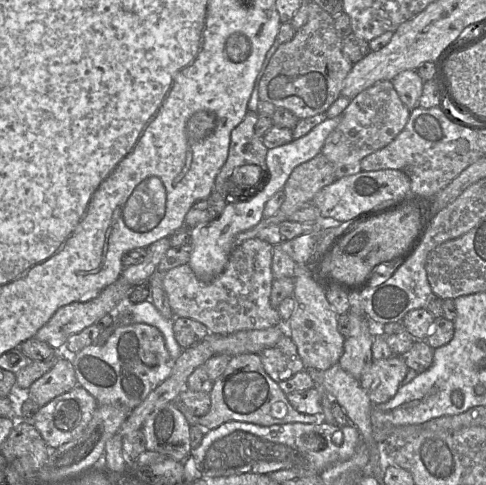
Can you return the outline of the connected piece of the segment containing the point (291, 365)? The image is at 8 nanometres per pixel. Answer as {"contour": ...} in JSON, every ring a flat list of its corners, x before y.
{"contour":[[282,336,276,345,259,353,267,374,277,383,305,370,297,347,291,337]]}

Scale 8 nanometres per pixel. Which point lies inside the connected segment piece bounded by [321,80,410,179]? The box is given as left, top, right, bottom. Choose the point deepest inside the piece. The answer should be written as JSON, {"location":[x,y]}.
{"location":[374,117]}

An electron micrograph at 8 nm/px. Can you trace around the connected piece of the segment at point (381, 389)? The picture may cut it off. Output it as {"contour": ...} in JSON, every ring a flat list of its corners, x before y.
{"contour":[[393,355,374,360,359,382,373,404,382,404,394,397,409,369,400,356]]}

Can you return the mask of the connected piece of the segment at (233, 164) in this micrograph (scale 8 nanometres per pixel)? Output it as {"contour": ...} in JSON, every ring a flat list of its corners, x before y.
{"contour":[[249,111,242,122,232,131,227,159,215,177,213,191,221,194,226,202,234,202,227,185,234,170,246,164,258,165,262,170,264,186,268,182,269,172,266,165,268,148,262,138,255,134,255,125,259,114]]}

